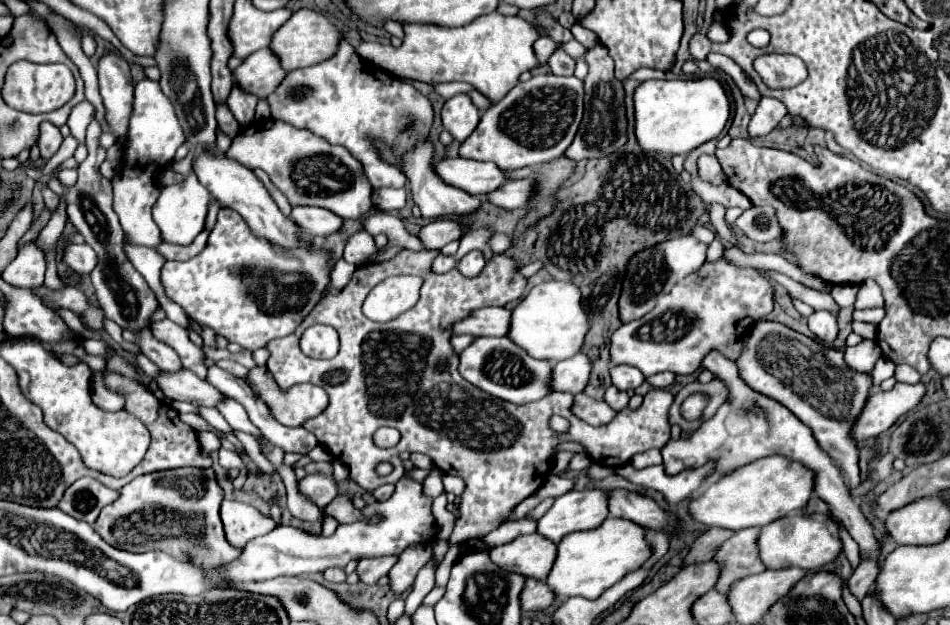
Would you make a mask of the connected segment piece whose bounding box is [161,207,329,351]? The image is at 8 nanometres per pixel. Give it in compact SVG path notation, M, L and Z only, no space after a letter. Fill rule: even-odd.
M223 207L217 215L217 225L209 233L207 247L189 261L167 261L161 269L161 283L165 295L181 305L189 319L255 351L271 339L293 333L317 305L329 283L327 259L325 251L279 251L277 245L259 241L235 211ZM267 285L275 285L277 295L283 297L281 311L269 313L265 305Z

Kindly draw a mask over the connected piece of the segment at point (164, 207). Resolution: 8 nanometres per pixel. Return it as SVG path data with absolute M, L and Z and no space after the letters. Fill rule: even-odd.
M193 171L189 175L185 175L185 179L181 183L163 187L159 199L153 205L153 221L161 229L163 241L177 243L177 245L189 245L203 231L209 201L211 201L209 191L197 181Z

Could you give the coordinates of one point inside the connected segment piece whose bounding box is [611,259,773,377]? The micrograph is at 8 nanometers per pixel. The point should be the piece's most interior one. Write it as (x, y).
(713, 309)

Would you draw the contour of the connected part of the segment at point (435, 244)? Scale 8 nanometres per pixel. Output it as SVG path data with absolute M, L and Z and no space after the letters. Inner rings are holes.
M437 219L437 221L421 227L421 231L419 231L417 237L421 239L421 243L423 243L425 249L441 249L449 241L461 239L461 233L463 233L463 229L455 221Z

